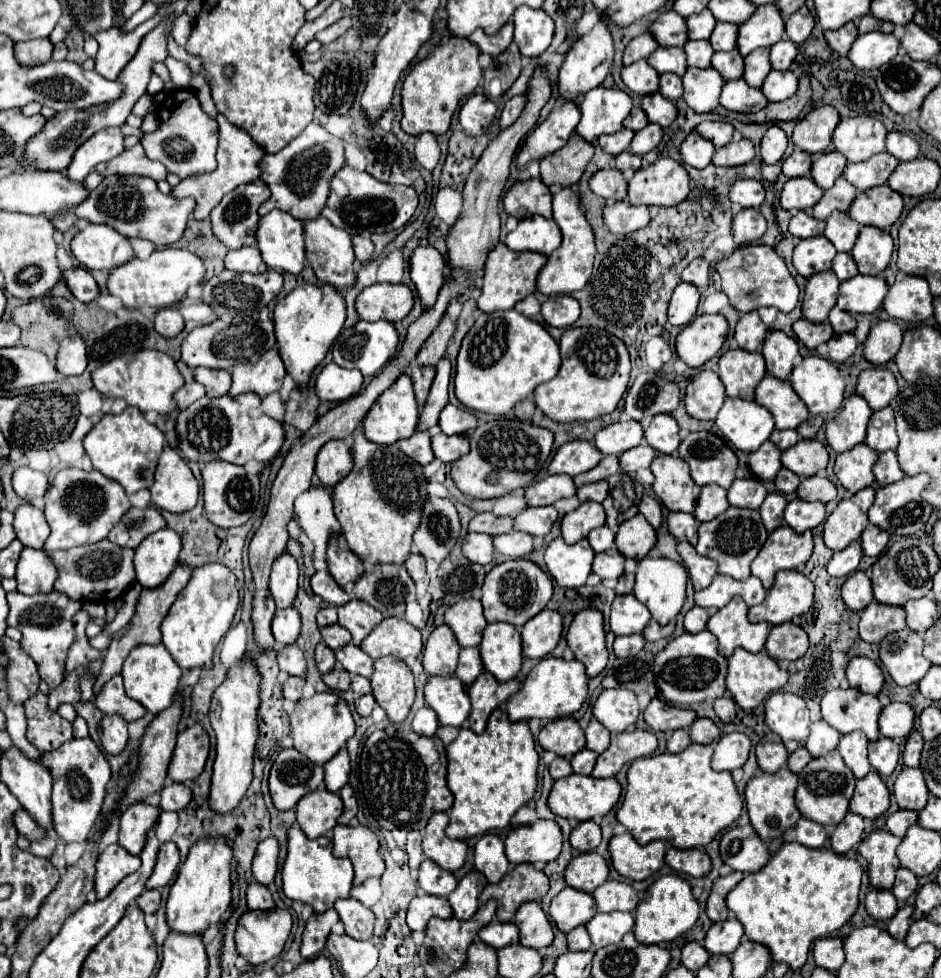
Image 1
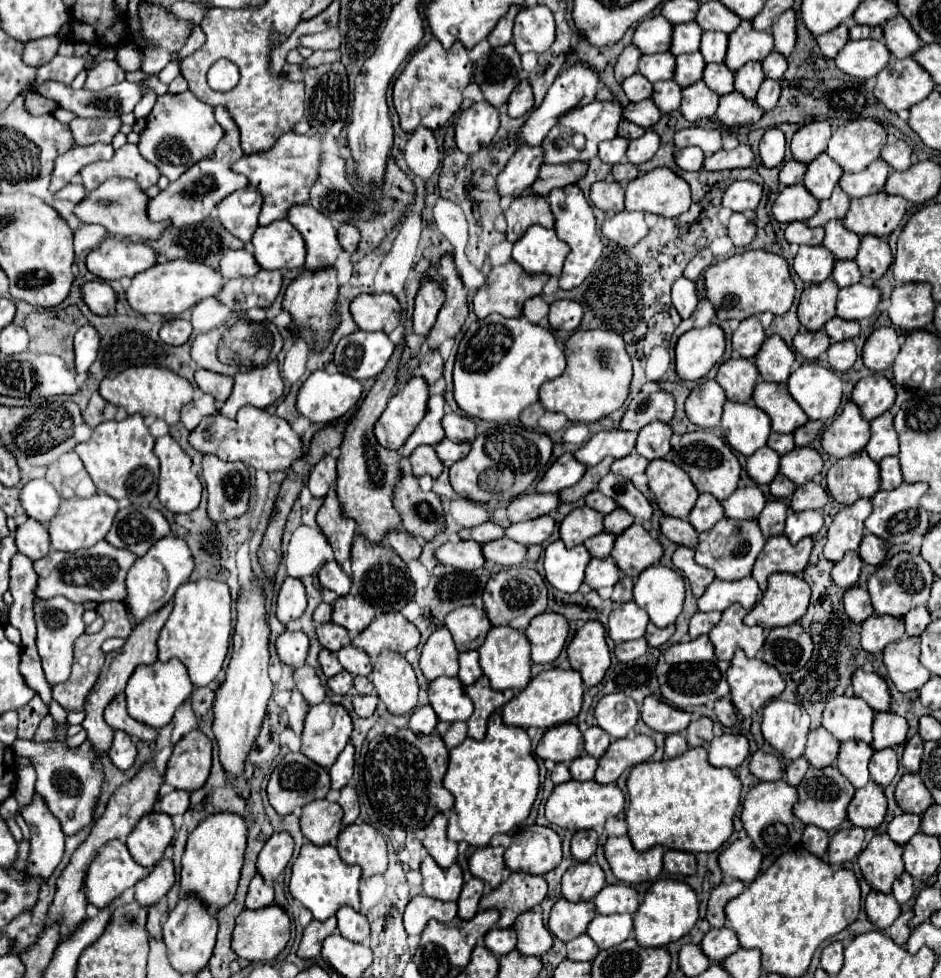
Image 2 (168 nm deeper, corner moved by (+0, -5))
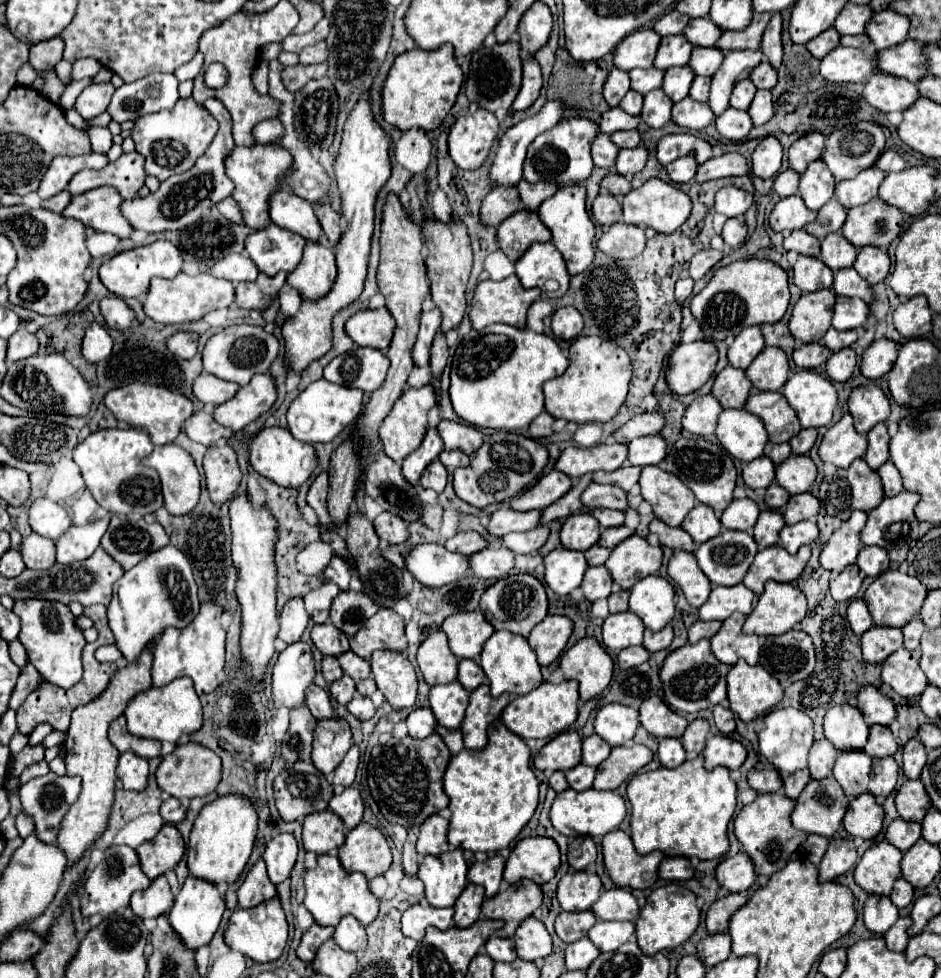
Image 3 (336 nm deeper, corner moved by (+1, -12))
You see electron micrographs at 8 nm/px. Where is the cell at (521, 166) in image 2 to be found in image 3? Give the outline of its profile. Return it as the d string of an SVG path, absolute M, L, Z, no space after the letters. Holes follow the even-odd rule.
M493 188L481 206L481 220L487 226L503 222L507 216L521 208L521 198L517 188Z

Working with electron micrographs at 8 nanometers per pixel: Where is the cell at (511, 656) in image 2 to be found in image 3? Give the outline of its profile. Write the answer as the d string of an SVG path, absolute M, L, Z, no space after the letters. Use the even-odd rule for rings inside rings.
M499 630L491 636L491 640L487 640L487 644L483 646L481 652L481 666L485 670L485 676L491 682L491 694L497 698L503 692L509 694L529 694L531 690L535 690L543 678L541 678L541 668L537 664L537 656L531 650L531 646L527 644L527 638L523 638L521 634L513 634L507 630Z

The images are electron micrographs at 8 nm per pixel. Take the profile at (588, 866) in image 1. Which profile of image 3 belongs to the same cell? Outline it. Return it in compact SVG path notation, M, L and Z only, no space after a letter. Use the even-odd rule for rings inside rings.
M569 872L559 880L557 898L563 910L591 910L601 894L601 880L591 872Z

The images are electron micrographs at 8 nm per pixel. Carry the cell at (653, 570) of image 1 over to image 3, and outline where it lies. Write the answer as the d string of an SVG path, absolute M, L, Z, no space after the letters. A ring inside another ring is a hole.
M659 574L647 576L631 588L629 610L643 620L645 628L659 632L675 614L675 588Z

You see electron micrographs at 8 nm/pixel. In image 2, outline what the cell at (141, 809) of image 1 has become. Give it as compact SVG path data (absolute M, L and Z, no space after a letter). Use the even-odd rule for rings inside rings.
M152 811L144 819L140 819L136 829L128 835L126 845L140 865L152 869L164 857L164 851L170 845L172 837L172 817L166 813Z

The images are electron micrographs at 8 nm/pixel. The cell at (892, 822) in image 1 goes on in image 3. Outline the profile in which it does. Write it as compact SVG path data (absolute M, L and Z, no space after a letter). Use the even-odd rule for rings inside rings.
M893 820L885 832L885 838L895 848L899 848L901 852L907 852L921 838L921 824L905 822L905 820Z

